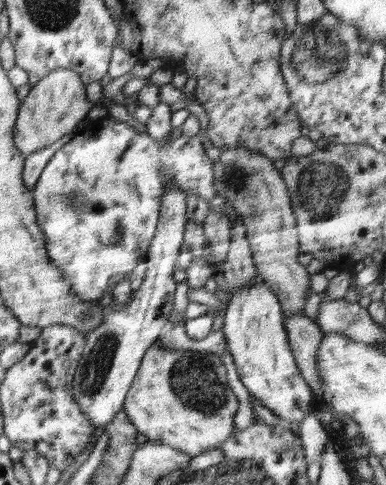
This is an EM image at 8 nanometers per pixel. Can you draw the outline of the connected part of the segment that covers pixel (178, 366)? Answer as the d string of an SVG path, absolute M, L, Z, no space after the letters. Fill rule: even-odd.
M157 341L141 360L123 410L137 432L185 452L192 459L231 436L239 399L229 386L226 366L219 356L193 350L167 350Z

